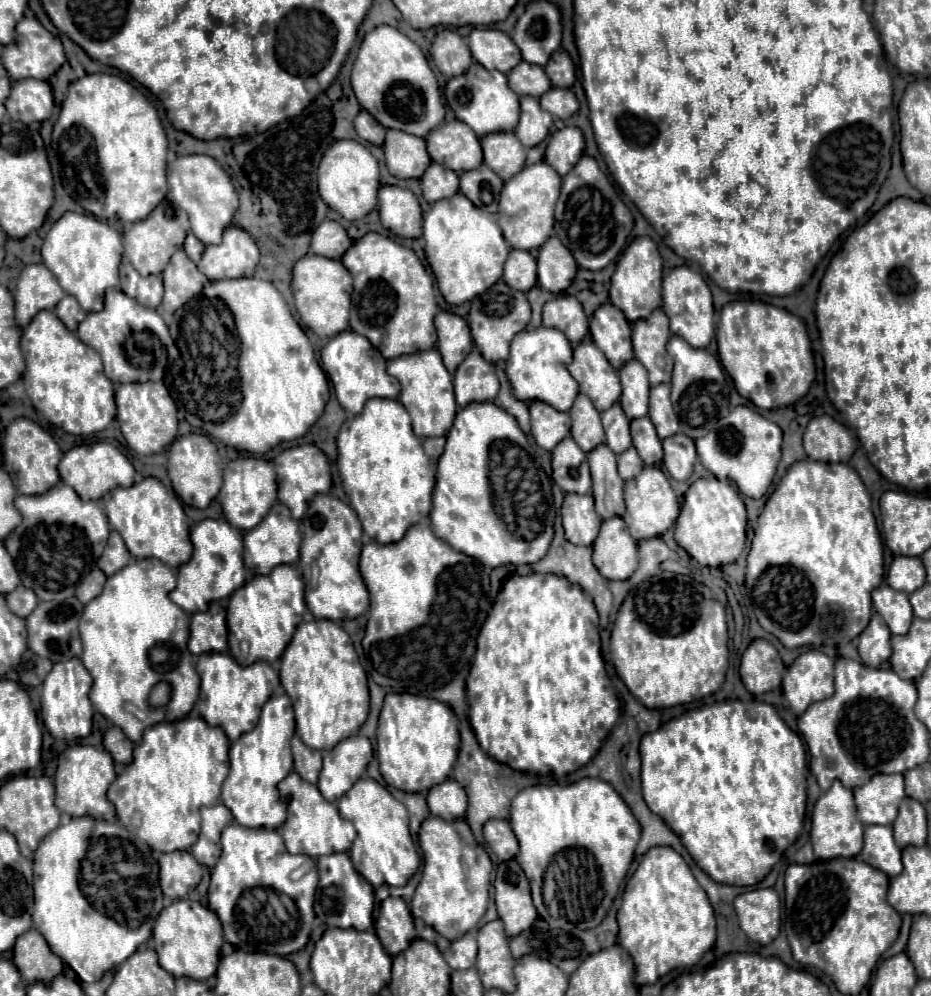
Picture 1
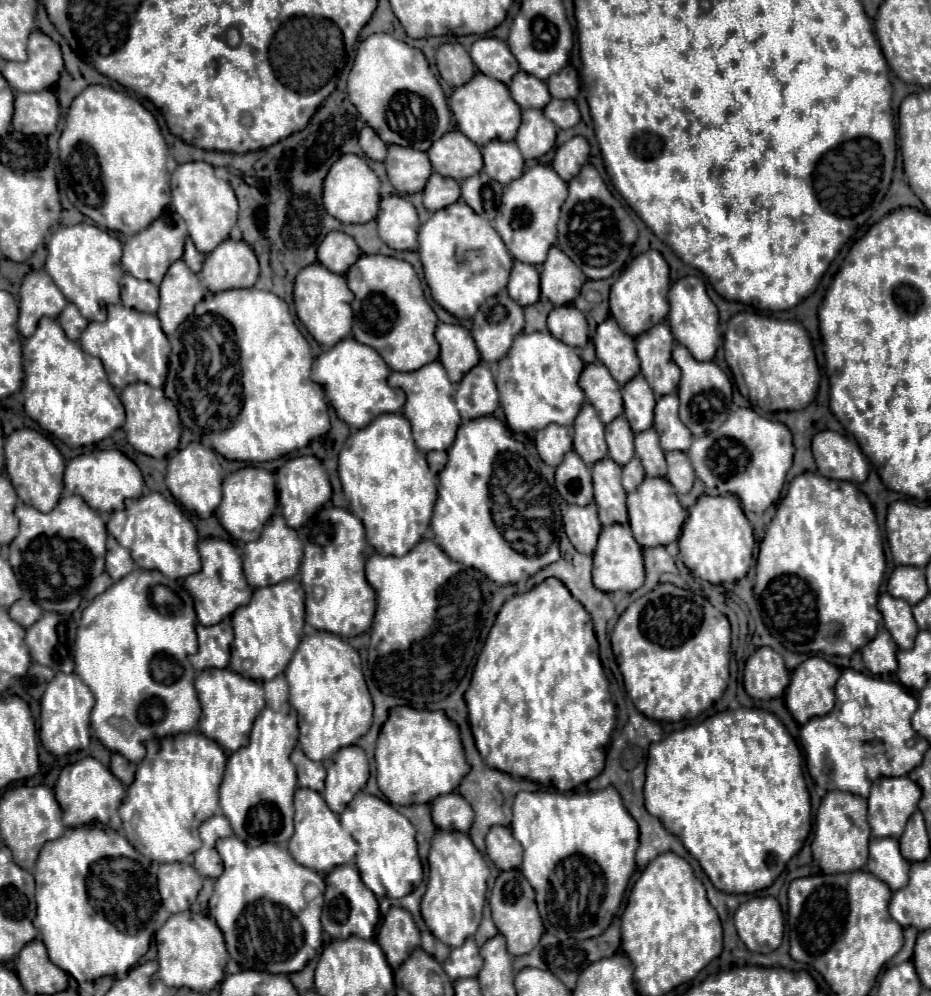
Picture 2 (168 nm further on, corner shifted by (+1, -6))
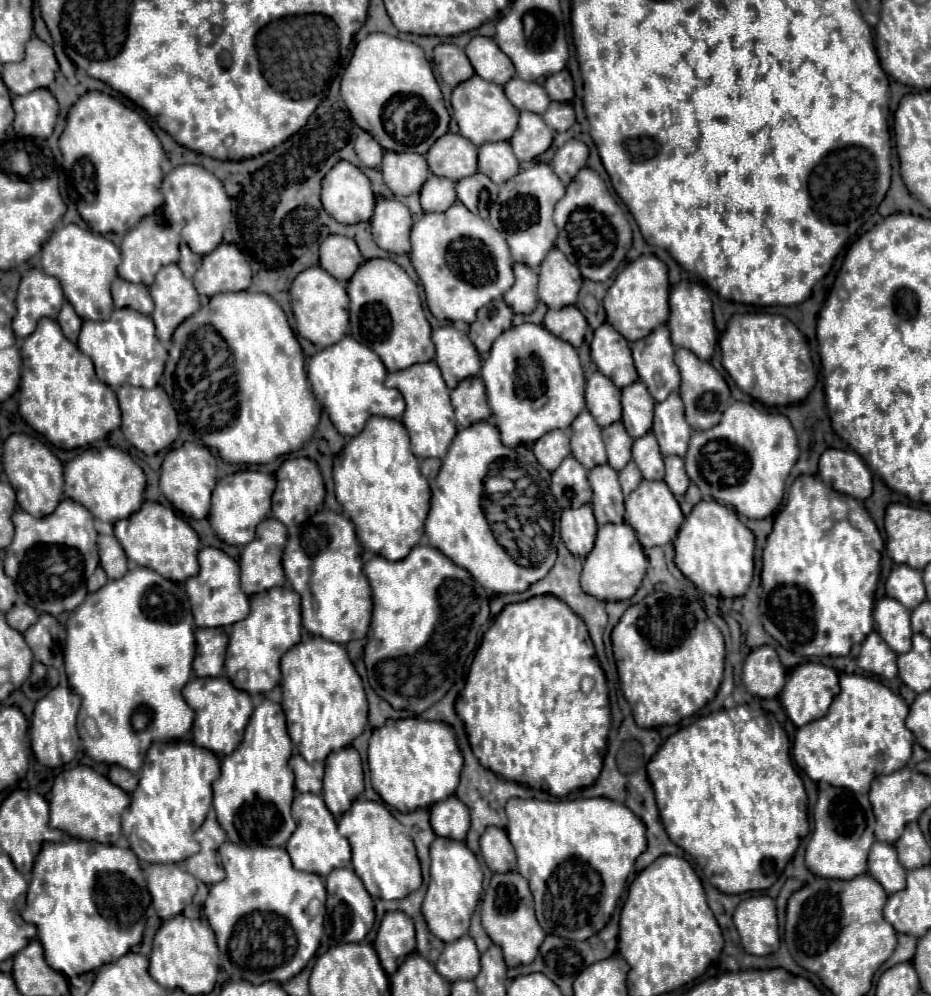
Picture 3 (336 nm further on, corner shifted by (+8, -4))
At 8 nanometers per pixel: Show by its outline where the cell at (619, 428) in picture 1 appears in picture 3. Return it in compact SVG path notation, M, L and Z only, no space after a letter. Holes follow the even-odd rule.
M615 422L607 428L603 428L603 442L607 446L609 466L613 466L617 472L623 470L627 466L627 462L631 460L633 438L629 438L629 434L621 426L621 422Z

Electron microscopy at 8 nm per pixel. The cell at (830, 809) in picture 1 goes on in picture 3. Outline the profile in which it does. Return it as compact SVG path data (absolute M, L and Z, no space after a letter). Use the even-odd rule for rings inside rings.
M825 786L819 792L819 800L813 810L815 828L807 844L807 868L821 878L851 880L867 872L867 854L875 842L875 816L871 802L865 794L857 794L845 788Z

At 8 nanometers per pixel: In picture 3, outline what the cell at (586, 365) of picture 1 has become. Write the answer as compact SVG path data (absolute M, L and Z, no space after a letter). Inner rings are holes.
M593 372L589 376L585 400L587 410L601 428L621 420L621 390L613 386L613 382L609 382L609 378L605 378L601 372Z

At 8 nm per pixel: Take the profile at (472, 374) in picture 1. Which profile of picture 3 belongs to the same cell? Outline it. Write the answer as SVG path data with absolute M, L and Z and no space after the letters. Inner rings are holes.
M481 376L465 378L465 382L459 382L457 390L451 392L451 402L461 428L491 418L491 410L485 402L485 388Z

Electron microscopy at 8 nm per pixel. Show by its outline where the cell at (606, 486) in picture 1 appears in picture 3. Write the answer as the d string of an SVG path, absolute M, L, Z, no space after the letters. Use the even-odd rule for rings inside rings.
M595 466L589 470L589 482L593 488L593 510L597 524L619 524L625 516L625 504L621 486L617 482L617 472L609 466Z

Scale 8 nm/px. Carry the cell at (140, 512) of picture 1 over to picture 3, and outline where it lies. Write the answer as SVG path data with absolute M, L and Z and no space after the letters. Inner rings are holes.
M143 502L139 512L115 522L115 536L131 562L157 570L163 578L183 582L191 576L197 576L199 536L179 514L175 514L173 508L165 508L155 502Z

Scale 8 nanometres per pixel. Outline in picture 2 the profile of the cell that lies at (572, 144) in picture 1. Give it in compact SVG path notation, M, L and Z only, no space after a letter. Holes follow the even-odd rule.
M574 136L572 140L564 142L556 150L554 160L552 160L552 168L556 170L556 174L564 182L568 182L588 162L588 156L590 156L590 146L588 146L586 138L584 136Z

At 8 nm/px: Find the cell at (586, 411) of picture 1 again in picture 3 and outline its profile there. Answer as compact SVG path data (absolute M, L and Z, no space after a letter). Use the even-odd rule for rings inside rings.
M583 410L571 424L571 450L573 458L585 464L587 470L591 470L593 466L607 464L601 426L597 426L589 410Z

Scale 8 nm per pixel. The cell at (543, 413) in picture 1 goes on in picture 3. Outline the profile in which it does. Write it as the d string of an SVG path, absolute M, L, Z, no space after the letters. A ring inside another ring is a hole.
M551 430L549 434L541 436L535 442L533 452L535 452L539 464L545 470L553 472L571 454L571 448L569 448L569 432L567 430Z

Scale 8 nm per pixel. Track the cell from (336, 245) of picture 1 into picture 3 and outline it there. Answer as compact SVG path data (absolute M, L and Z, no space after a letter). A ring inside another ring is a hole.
M333 234L321 244L319 262L321 262L321 268L333 274L337 280L349 282L351 276L361 266L363 258L361 258L357 244L351 238Z

